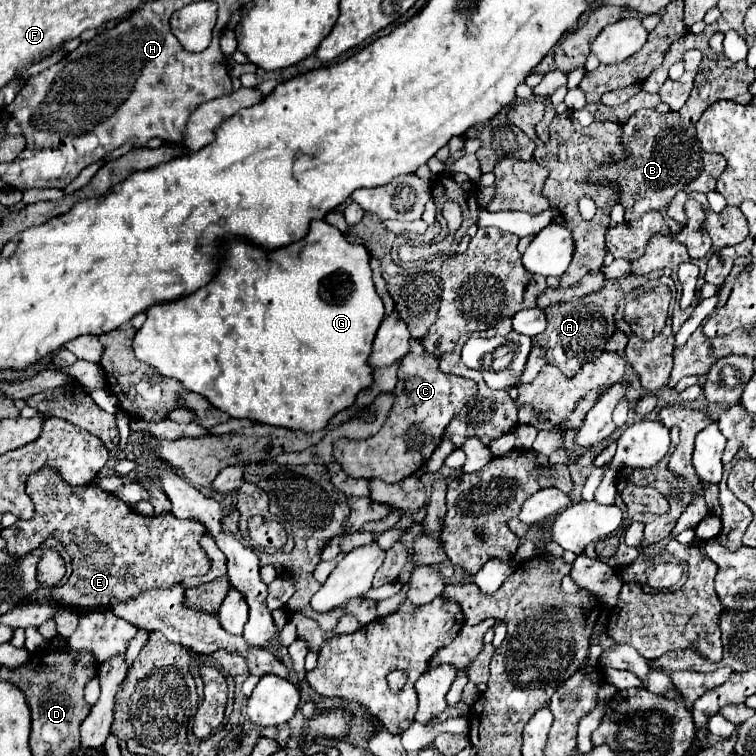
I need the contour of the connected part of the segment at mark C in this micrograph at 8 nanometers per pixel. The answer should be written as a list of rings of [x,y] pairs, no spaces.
[[[411,340],[411,352],[399,364],[399,382],[395,386],[395,406],[383,428],[367,440],[337,440],[333,458],[351,478],[381,478],[387,484],[399,482],[415,474],[441,444],[443,432],[451,418],[477,394],[477,384],[445,374],[435,356],[423,350],[417,340]]]

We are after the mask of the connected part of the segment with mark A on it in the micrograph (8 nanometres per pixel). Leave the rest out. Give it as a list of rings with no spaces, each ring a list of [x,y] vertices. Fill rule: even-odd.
[[[605,280],[601,290],[597,290],[595,294],[587,294],[583,298],[545,308],[547,330],[533,340],[539,346],[545,346],[549,364],[557,366],[567,378],[571,378],[585,362],[599,356],[605,350],[611,332],[615,330],[613,314],[617,310],[617,302],[627,294],[629,284],[631,280]]]

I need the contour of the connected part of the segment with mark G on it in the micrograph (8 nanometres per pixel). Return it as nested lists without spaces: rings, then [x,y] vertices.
[[[313,220],[309,234],[299,240],[299,244],[289,244],[277,250],[263,250],[257,246],[251,246],[247,242],[233,240],[229,244],[229,250],[225,254],[225,260],[221,264],[221,270],[215,274],[215,278],[199,288],[195,294],[173,300],[173,302],[163,302],[155,304],[147,310],[147,322],[143,324],[141,330],[137,330],[135,340],[133,340],[133,350],[135,356],[157,368],[163,376],[179,380],[187,390],[203,394],[217,410],[229,414],[231,418],[249,418],[259,424],[269,424],[269,426],[279,426],[279,428],[289,428],[289,430],[301,430],[301,432],[319,432],[329,426],[335,414],[351,408],[355,404],[355,398],[359,390],[365,390],[373,382],[373,370],[369,366],[369,356],[373,350],[373,338],[375,332],[385,316],[383,302],[373,286],[371,278],[371,268],[369,268],[369,254],[363,246],[353,246],[347,242],[347,238],[331,224],[325,220]]]

